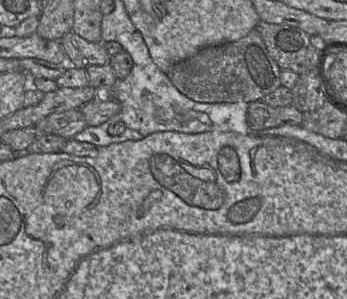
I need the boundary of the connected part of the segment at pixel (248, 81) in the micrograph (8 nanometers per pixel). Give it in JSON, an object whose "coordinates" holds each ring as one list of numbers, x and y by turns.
{"coordinates":[[253,29,245,37,221,46,201,49,190,58,176,63,166,74,179,92,202,103,252,103,262,99,281,86,281,69,270,56,260,33]]}

